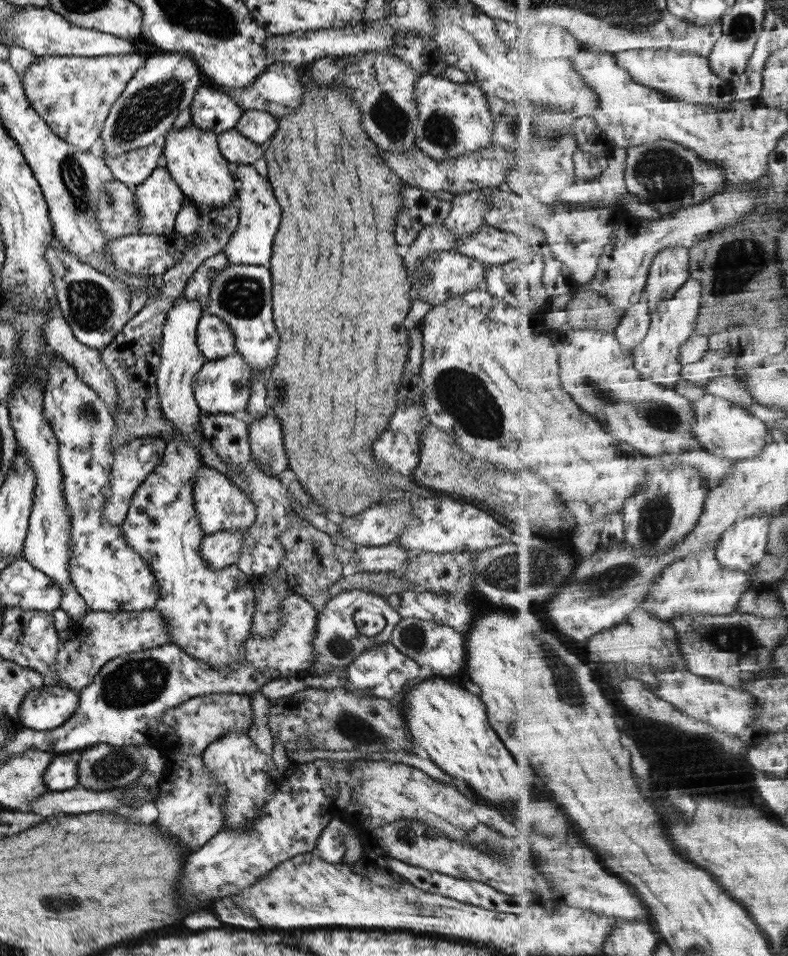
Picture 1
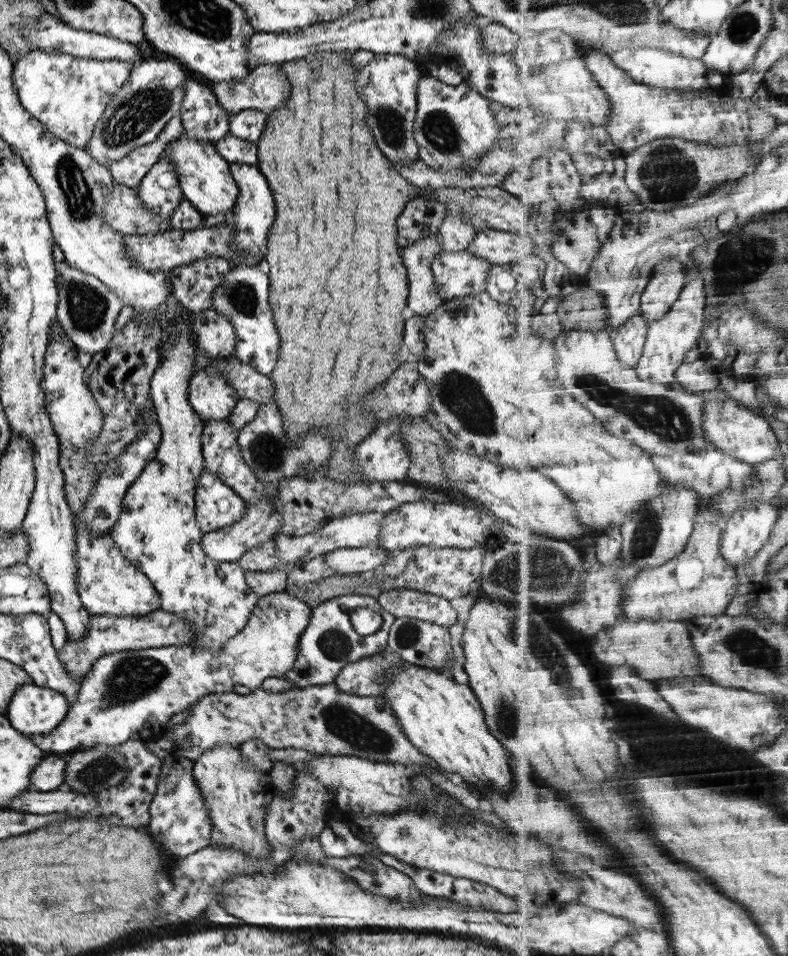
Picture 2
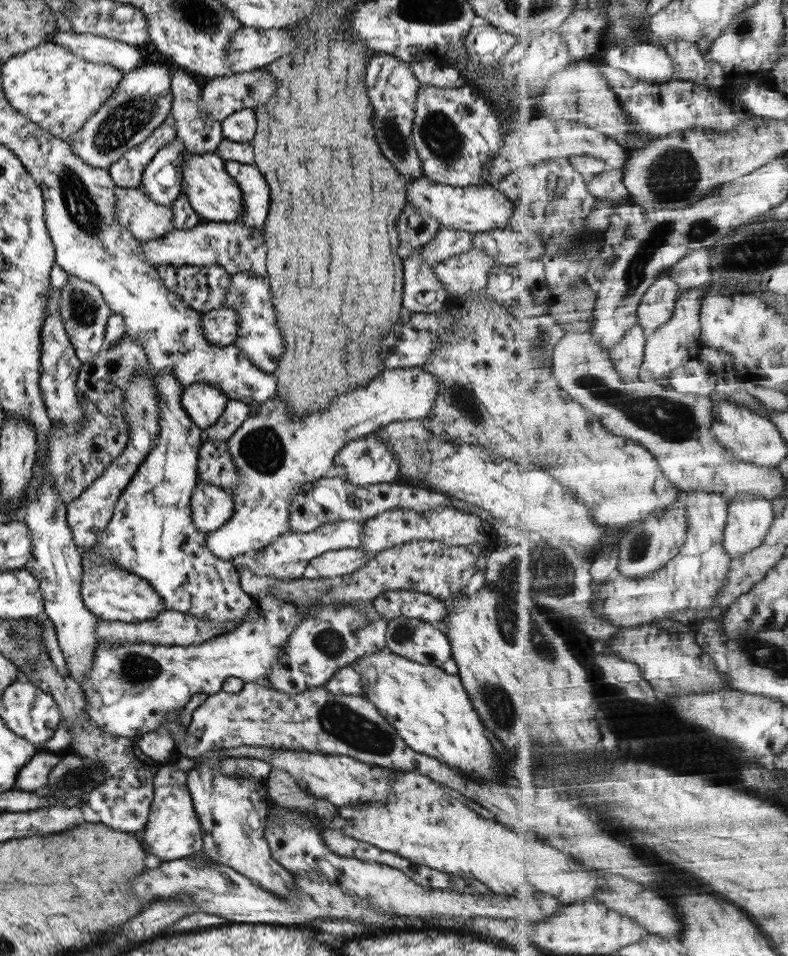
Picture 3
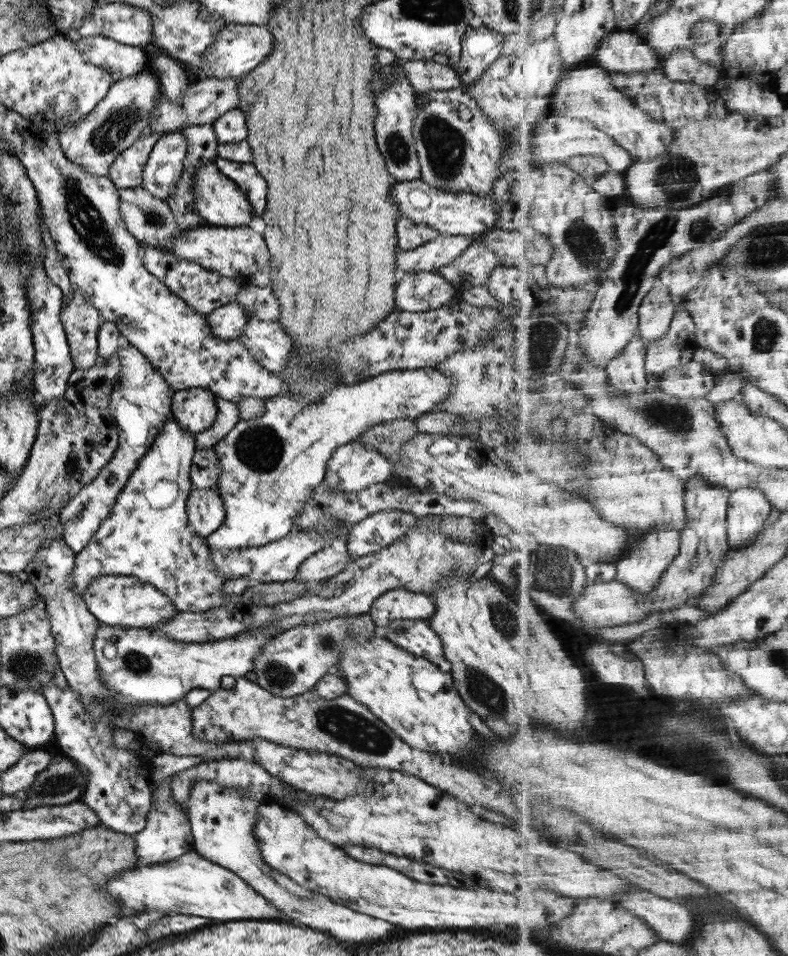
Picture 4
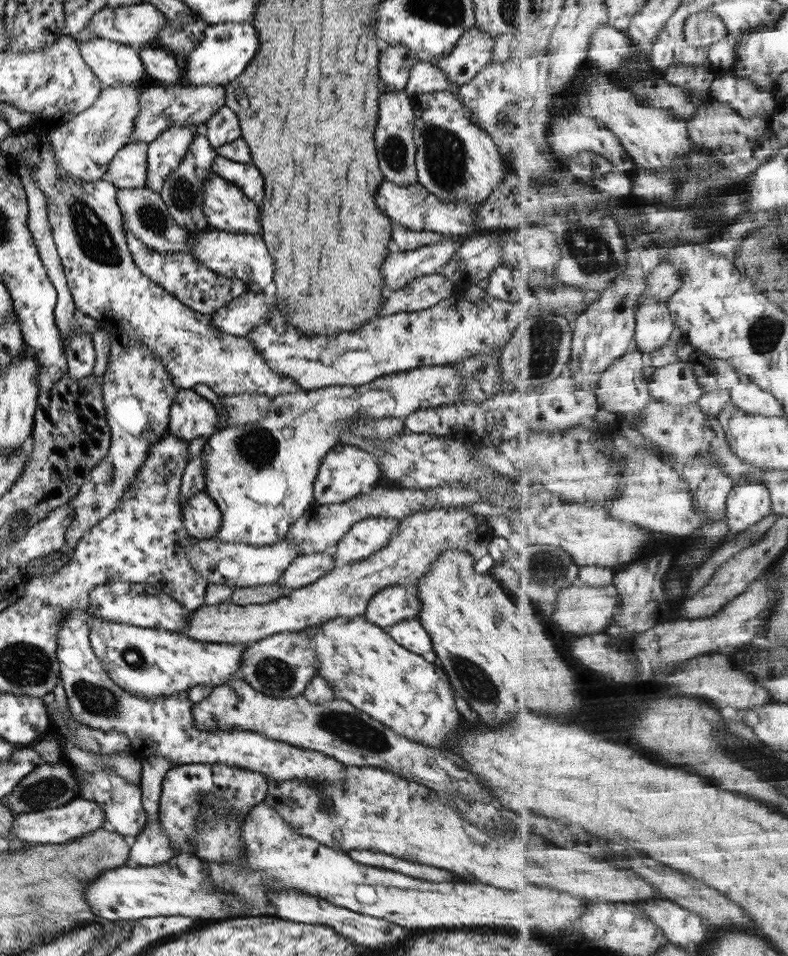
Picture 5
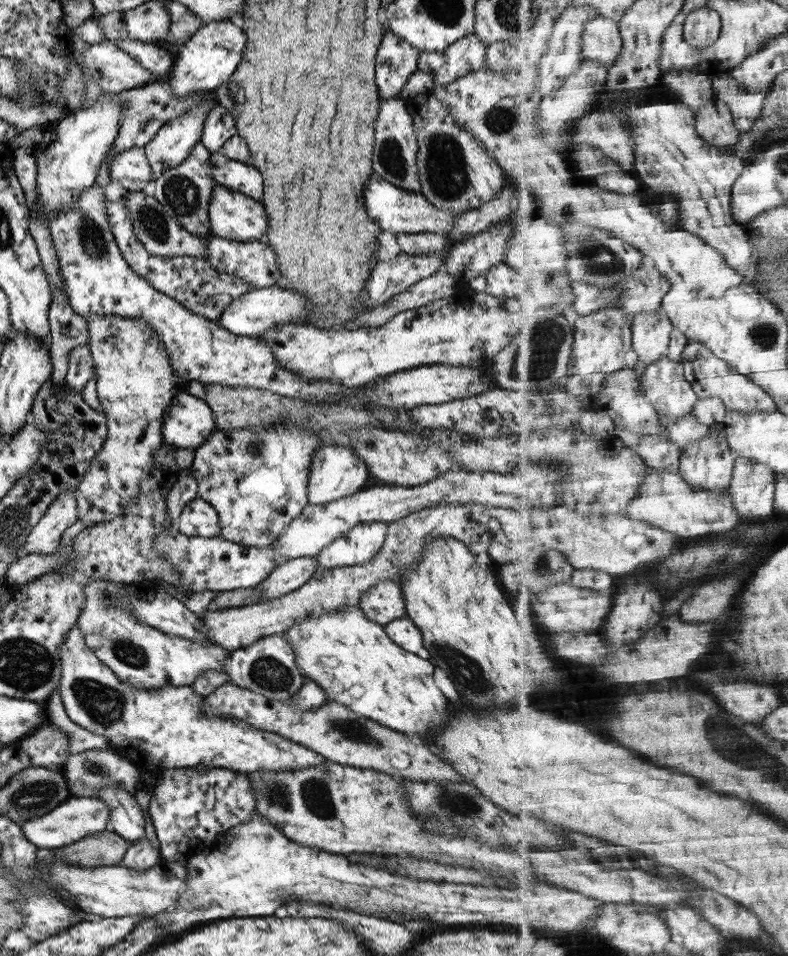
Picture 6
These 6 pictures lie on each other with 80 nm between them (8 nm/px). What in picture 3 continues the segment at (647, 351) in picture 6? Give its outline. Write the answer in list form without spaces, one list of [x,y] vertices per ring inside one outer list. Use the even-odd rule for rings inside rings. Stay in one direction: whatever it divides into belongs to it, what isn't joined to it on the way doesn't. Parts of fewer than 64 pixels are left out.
[[[666,270],[666,272],[660,275],[658,281],[649,287],[638,308],[638,320],[647,335],[655,333],[661,325],[665,325],[665,323],[671,320],[680,296],[679,285],[676,283],[676,280],[672,280],[670,274],[668,274],[668,270]]]

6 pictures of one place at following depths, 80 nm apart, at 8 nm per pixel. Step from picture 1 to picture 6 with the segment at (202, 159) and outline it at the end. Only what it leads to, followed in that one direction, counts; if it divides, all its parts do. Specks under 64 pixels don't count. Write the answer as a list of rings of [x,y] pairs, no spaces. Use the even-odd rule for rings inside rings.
[[[216,183],[207,218],[211,234],[227,240],[259,241],[267,232],[266,212],[260,201]]]

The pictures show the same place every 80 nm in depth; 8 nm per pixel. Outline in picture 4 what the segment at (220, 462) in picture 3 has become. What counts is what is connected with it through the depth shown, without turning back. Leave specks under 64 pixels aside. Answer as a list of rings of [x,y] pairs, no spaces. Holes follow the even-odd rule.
[[[210,448],[195,450],[189,470],[190,488],[214,488],[219,474],[215,452]]]

